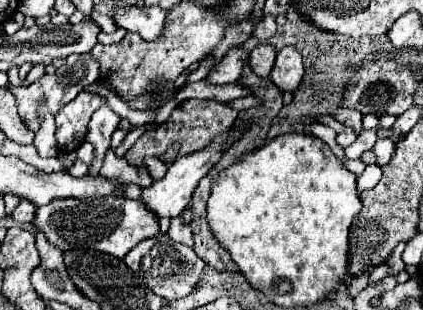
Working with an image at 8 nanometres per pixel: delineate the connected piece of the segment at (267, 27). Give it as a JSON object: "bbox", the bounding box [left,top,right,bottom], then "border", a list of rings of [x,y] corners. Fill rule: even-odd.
{"bbox":[254,17,276,39],"border":[[[264,17],[262,21],[258,21],[256,23],[256,29],[254,29],[254,37],[258,37],[258,39],[268,39],[268,37],[272,37],[276,33],[276,19],[274,17]]]}

